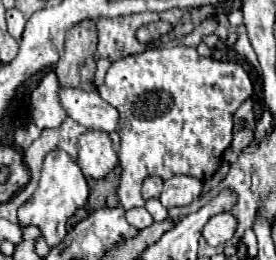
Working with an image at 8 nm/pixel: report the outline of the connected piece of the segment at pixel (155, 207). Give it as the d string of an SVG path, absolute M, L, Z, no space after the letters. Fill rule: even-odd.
M153 198L153 200L149 200L147 204L145 204L145 208L147 208L147 212L159 222L159 220L165 220L167 218L167 210L161 206L159 199Z

